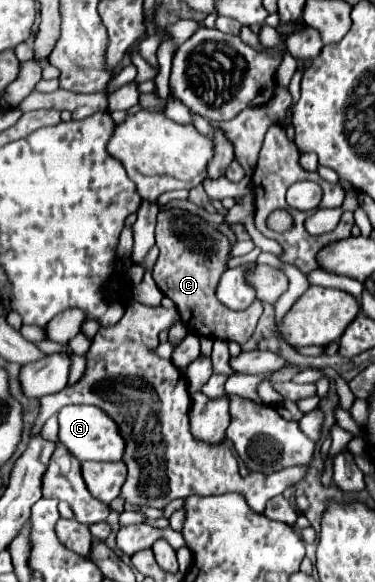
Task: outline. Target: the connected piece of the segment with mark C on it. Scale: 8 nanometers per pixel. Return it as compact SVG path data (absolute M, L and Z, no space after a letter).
M169 209L159 213L155 237L159 247L159 259L153 267L153 279L163 291L163 295L167 295L177 305L187 331L197 331L199 335L207 335L211 339L219 337L245 343L255 331L257 319L263 313L263 305L255 301L247 311L231 311L223 307L223 303L219 303L219 299L215 297L217 283L229 259L231 241L211 223L181 209Z

